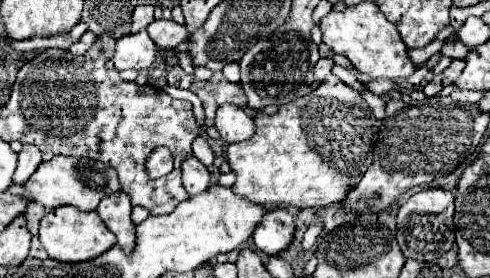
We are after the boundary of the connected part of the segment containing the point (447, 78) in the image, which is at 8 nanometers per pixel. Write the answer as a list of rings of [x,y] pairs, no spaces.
[[[453,60],[453,64],[451,64],[443,74],[441,74],[441,76],[443,76],[443,86],[455,84],[455,80],[459,78],[463,66],[465,66],[465,60]]]

